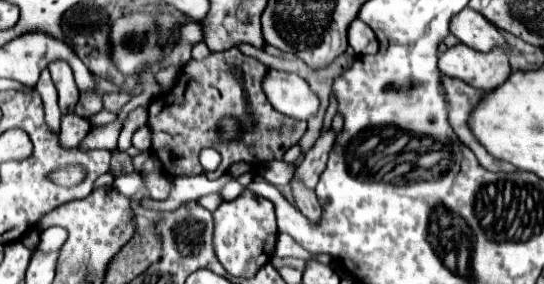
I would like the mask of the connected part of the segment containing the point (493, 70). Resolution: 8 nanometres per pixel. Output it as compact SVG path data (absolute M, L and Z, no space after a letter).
M462 43L450 47L444 55L440 55L438 69L442 75L462 79L480 91L500 87L512 73L512 67L504 53L476 53Z

